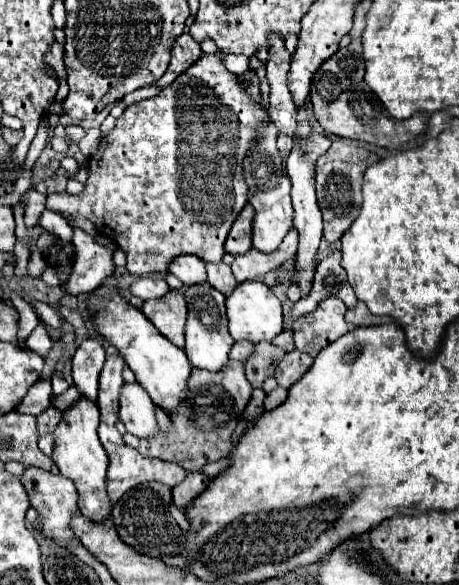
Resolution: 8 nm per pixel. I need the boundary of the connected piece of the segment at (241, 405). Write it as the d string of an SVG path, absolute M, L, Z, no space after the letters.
M229 361L221 371L211 373L205 369L191 369L187 379L187 391L179 411L171 415L171 429L167 433L157 431L151 439L125 437L125 443L137 449L145 457L157 457L163 461L173 461L187 471L201 471L205 463L227 457L233 449L231 435L235 425L251 399L253 387L245 377L243 363Z

